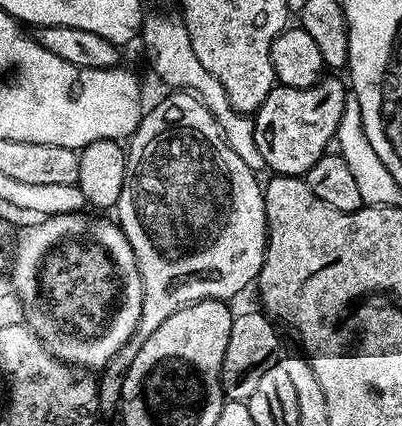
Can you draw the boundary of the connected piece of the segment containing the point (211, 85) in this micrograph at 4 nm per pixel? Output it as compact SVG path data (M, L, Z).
M149 16L143 20L143 27L139 32L139 40L145 43L145 56L153 67L153 72L168 87L173 90L184 90L192 92L203 107L216 118L216 124L225 141L239 155L239 158L246 163L247 168L253 172L260 173L266 169L265 159L255 143L254 124L252 117L244 112L237 112L235 106L227 98L227 90L223 90L223 82L215 78L215 74L207 74L199 58L195 58L195 50L191 50L191 38L185 29L184 19L173 16Z

